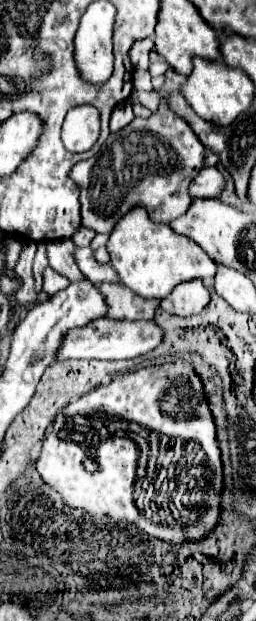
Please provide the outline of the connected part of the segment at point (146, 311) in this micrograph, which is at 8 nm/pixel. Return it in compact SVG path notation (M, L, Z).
M98 283L104 297L108 297L108 317L116 319L154 319L154 313L160 305L156 299L142 299L132 293L122 283Z

